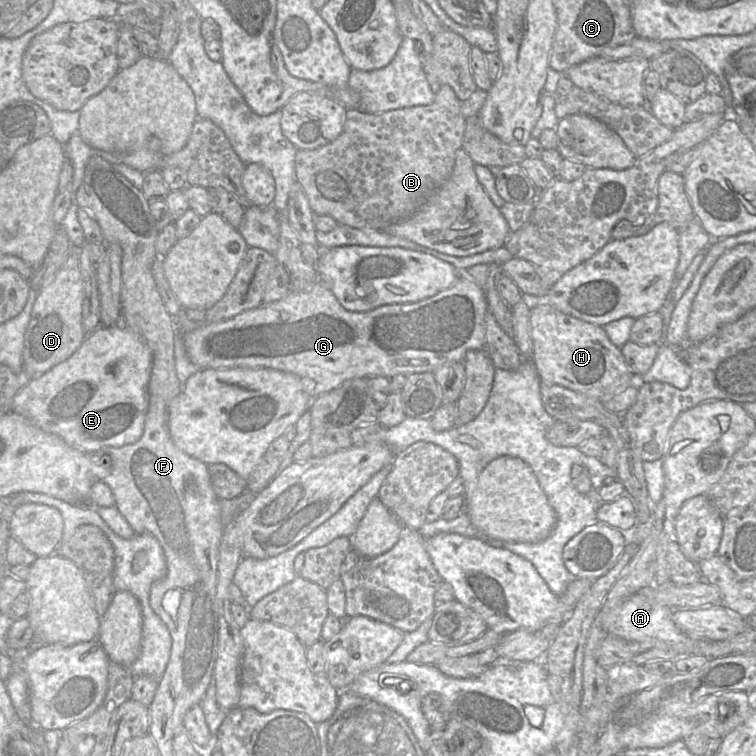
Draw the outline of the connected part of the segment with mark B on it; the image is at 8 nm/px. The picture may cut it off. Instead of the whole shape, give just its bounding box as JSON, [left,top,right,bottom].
[295,85,466,230]

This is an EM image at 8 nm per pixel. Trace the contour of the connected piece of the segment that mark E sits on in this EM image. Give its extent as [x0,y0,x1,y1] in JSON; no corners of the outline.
[11,326,153,454]

